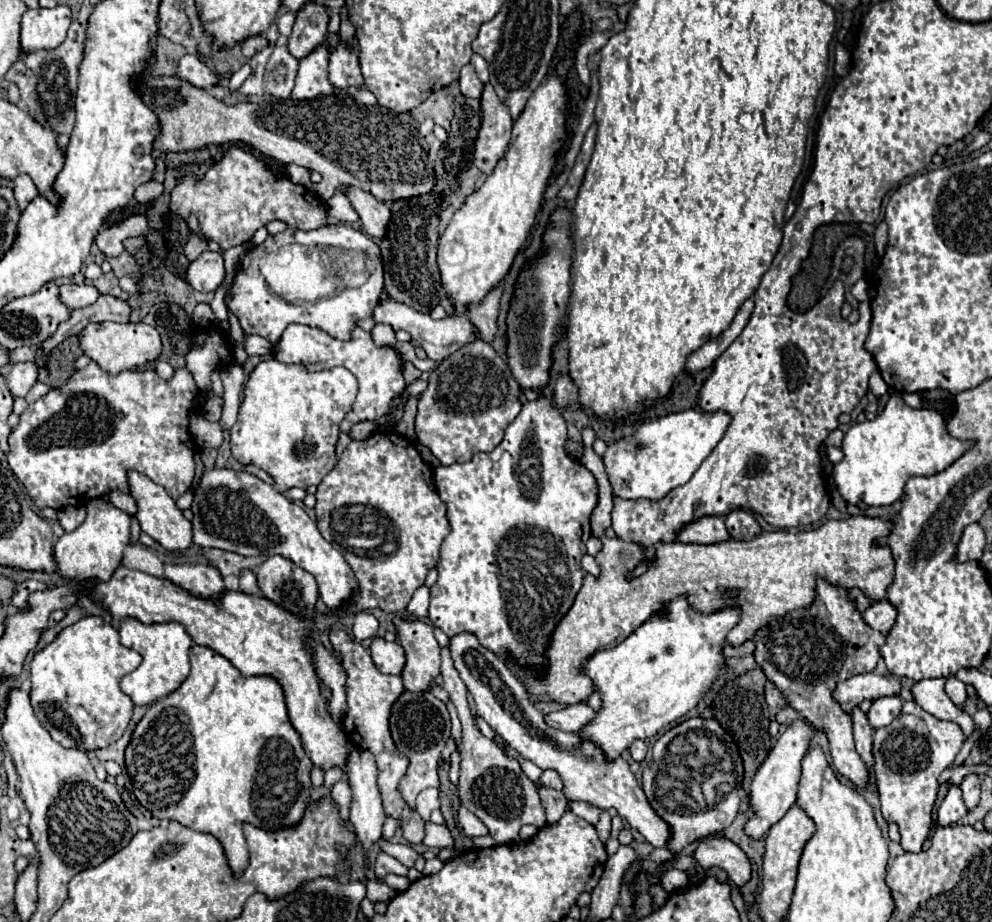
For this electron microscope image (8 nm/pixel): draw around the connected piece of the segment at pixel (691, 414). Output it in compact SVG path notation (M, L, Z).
M694 408L640 424L634 434L622 436L610 444L602 458L612 492L624 500L662 500L670 490L686 484L692 478L704 458L720 442L728 424L730 416L724 412L704 414Z

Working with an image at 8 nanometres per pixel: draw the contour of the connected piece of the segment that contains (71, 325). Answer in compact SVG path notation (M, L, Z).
M102 294L100 300L96 300L96 304L72 310L72 318L68 322L60 324L60 328L56 330L52 340L48 340L48 344L44 344L44 350L50 352L62 340L66 340L68 336L80 334L88 324L124 322L124 320L128 320L128 316L130 316L130 306L124 300L118 300L118 298Z

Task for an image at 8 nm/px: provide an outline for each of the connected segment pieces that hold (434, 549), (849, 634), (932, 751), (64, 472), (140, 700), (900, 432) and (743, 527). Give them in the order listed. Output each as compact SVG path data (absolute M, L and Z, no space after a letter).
M376 430L374 434L370 434L366 440L352 440L350 444L348 444L348 448L344 450L344 454L342 454L342 458L338 460L338 464L334 466L334 470L332 472L328 472L326 476L324 476L324 480L320 482L320 486L318 486L318 492L316 492L316 520L320 520L320 524L318 524L318 530L320 530L320 534L346 558L346 562L352 566L352 570L354 570L354 574L356 574L356 578L358 578L358 582L360 582L360 598L358 598L358 610L372 610L372 608L380 608L380 610L384 610L384 612L390 612L390 614L400 614L400 612L404 612L406 610L406 606L408 606L408 602L410 602L410 598L412 598L412 594L414 594L414 590L416 588L420 588L422 584L424 584L424 580L426 580L426 574L432 570L432 568L436 568L436 564L438 564L438 550L440 550L440 544L442 544L442 540L450 534L450 522L448 522L448 516L446 516L446 504L442 502L442 498L438 496L438 492L436 492L436 486L434 486L434 472L432 472L432 468L422 460L422 456L420 456L420 452L416 450L416 446L410 442L410 440L406 440L404 436L400 436L398 432L394 432L394 430Z
M818 578L814 590L816 596L810 606L792 610L756 632L754 658L766 678L786 696L788 706L792 706L800 718L810 722L814 730L826 734L834 768L856 786L876 790L868 778L866 764L854 748L852 716L834 700L834 690L850 676L868 674L876 668L886 636L872 630L862 620L862 614L846 588Z
M914 700L904 702L900 716L884 728L874 732L874 768L878 778L878 794L882 802L882 814L888 822L896 822L902 834L902 848L906 852L920 852L928 838L932 824L932 806L938 792L938 776L944 768L952 766L952 760L964 744L964 734L958 724L936 720L924 712Z
M96 362L76 370L60 388L52 388L44 398L32 402L20 414L20 424L12 430L8 442L8 464L18 480L28 490L28 496L38 508L66 508L80 506L80 502L100 498L112 490L130 494L128 472L136 470L152 482L166 488L178 500L192 488L196 472L196 442L188 430L190 414L200 410L200 388L186 368L176 368L170 380L160 378L154 370L124 370L120 374L106 374Z
M126 618L120 624L120 642L126 648L140 652L142 656L142 664L134 672L126 674L120 682L122 692L128 694L136 706L150 706L156 700L168 696L182 684L182 680L190 672L188 652L192 648L192 638L186 634L184 626L178 622L142 624L136 618Z
M894 394L888 400L884 412L876 416L876 420L866 420L862 424L854 424L844 434L844 440L842 440L844 458L842 458L842 462L834 464L832 478L834 478L834 484L840 492L840 496L848 504L864 502L866 506L890 506L890 504L894 504L896 500L900 500L904 496L904 486L910 478L914 478L914 476L932 476L932 474L938 474L938 472L946 470L970 446L972 446L972 442L960 442L960 440L948 436L944 418L938 412L928 410L928 408L922 408L922 410L908 408L904 404L902 396Z
M732 510L726 516L726 528L738 540L752 540L754 536L758 536L762 532L758 522L754 520L754 516L746 510Z

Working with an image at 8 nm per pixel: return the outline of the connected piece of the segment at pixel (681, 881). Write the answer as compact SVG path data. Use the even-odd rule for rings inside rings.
M668 870L664 876L662 876L662 886L666 892L674 894L682 888L688 886L688 876L682 872L682 870Z

